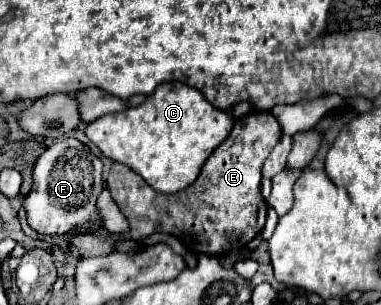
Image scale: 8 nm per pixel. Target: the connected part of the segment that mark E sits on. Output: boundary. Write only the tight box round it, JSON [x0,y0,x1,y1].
[106,112,282,256]

